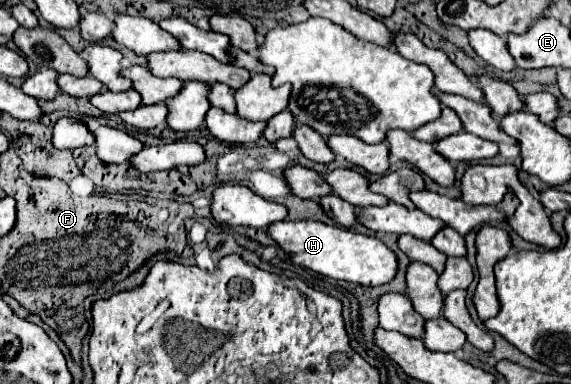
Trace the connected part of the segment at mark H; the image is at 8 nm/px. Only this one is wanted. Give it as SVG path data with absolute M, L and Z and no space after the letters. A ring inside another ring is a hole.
M280 221L270 225L268 233L296 265L332 279L374 287L392 281L398 273L398 257L380 239L372 235L362 235L320 221Z

